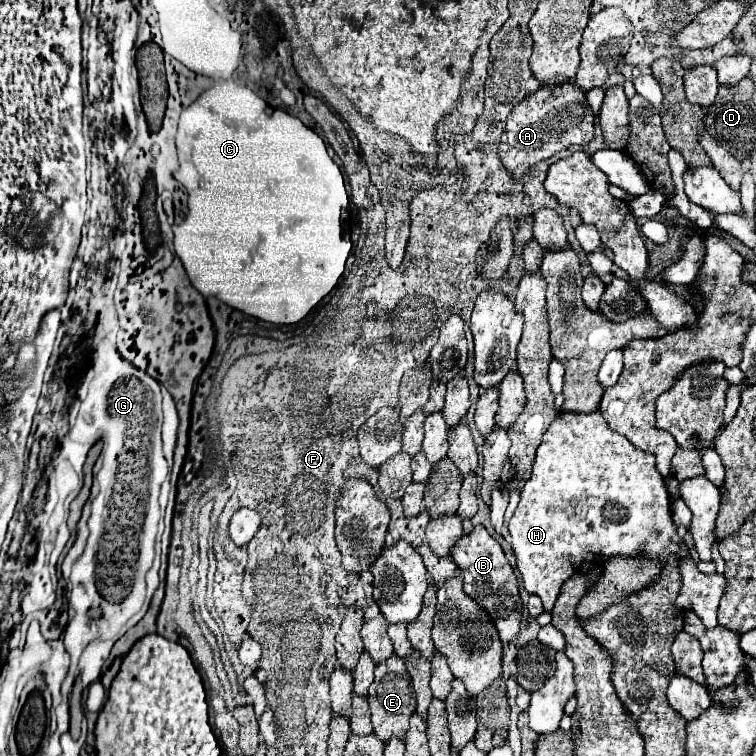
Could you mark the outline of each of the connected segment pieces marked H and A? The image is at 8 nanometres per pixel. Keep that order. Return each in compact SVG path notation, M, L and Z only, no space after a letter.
M559 413L543 435L543 443L537 447L537 457L533 463L531 479L521 491L521 501L509 521L511 547L517 557L517 567L523 577L527 593L541 597L545 611L553 609L561 585L567 577L579 571L583 561L605 563L611 557L637 559L647 557L661 567L667 565L671 557L679 561L681 573L681 593L675 601L681 611L695 611L705 627L717 625L717 609L721 595L725 593L727 579L723 573L701 573L693 563L689 549L683 541L677 541L677 527L671 517L671 499L663 477L655 469L655 455L633 447L623 435L611 431L601 417L595 413Z
M573 83L553 89L541 87L509 113L507 127L499 143L499 157L511 177L519 179L535 163L545 161L571 145L587 145L593 139L593 121L595 117L583 99L583 91L579 91Z

